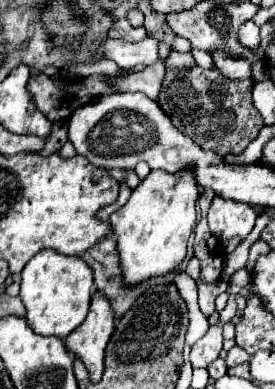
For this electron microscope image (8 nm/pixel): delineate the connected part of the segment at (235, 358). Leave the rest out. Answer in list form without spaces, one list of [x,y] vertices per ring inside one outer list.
[[[233,346],[233,348],[229,350],[227,358],[225,358],[225,364],[227,364],[227,368],[233,368],[233,366],[237,366],[237,364],[241,364],[241,362],[247,362],[247,360],[249,360],[249,354],[247,354],[243,348]]]

